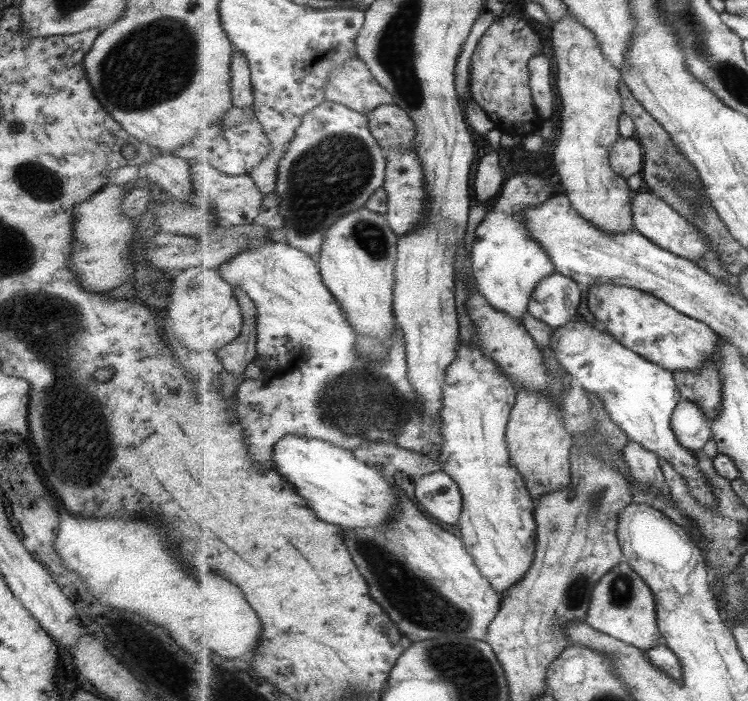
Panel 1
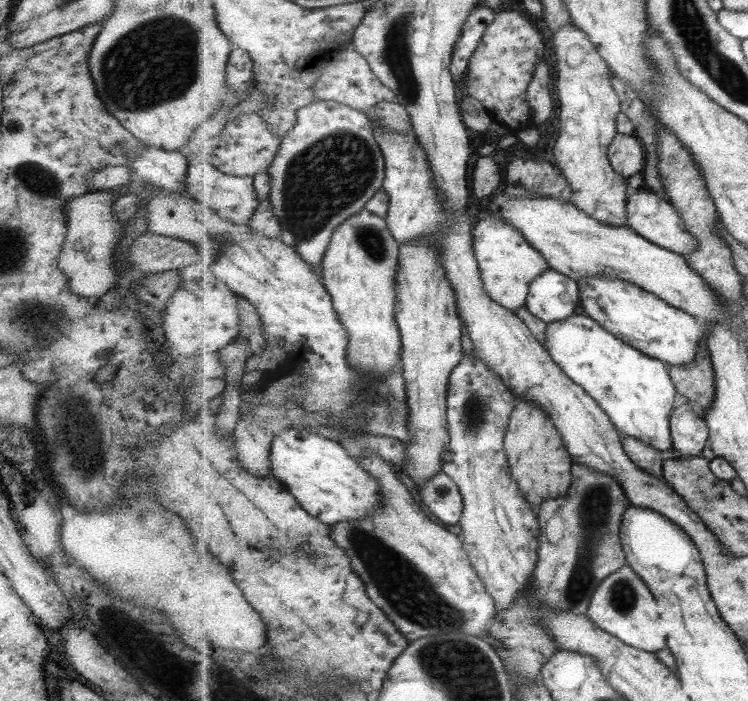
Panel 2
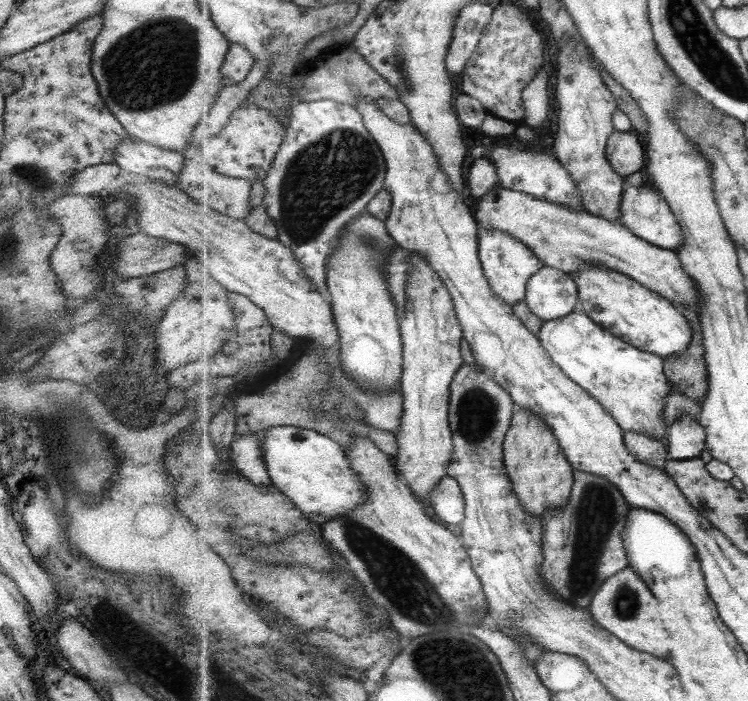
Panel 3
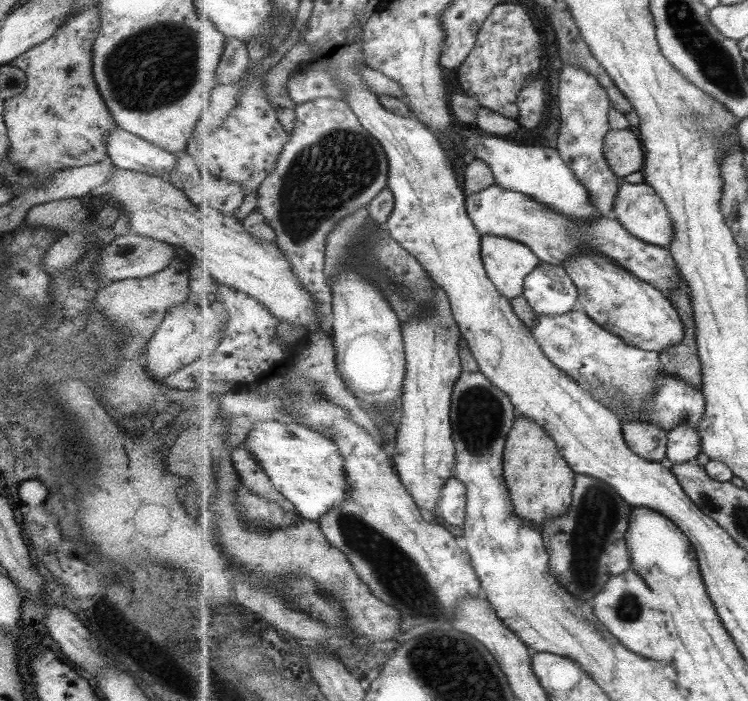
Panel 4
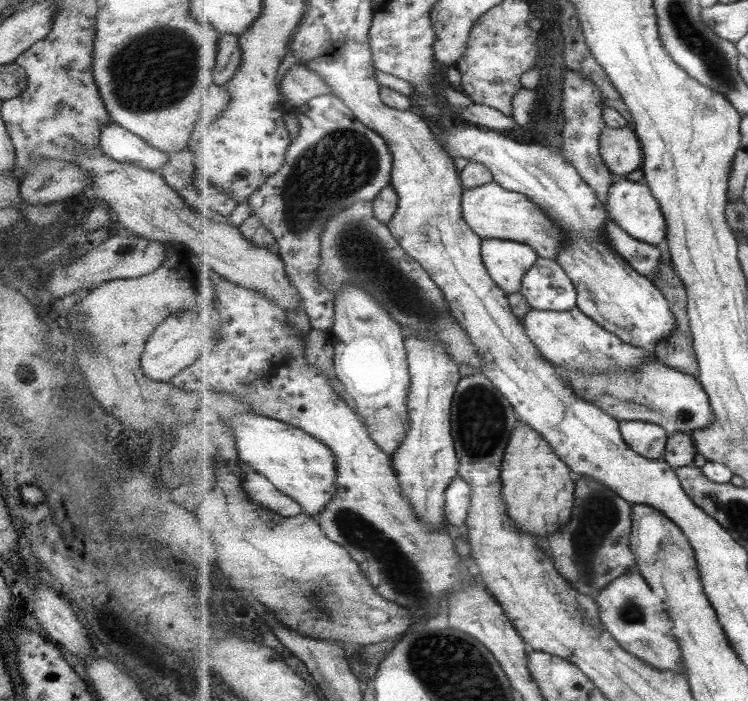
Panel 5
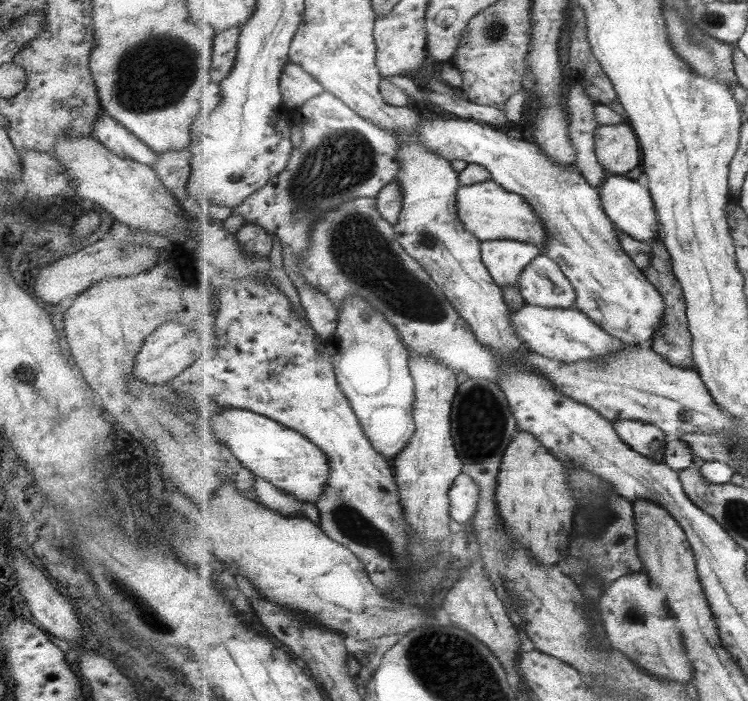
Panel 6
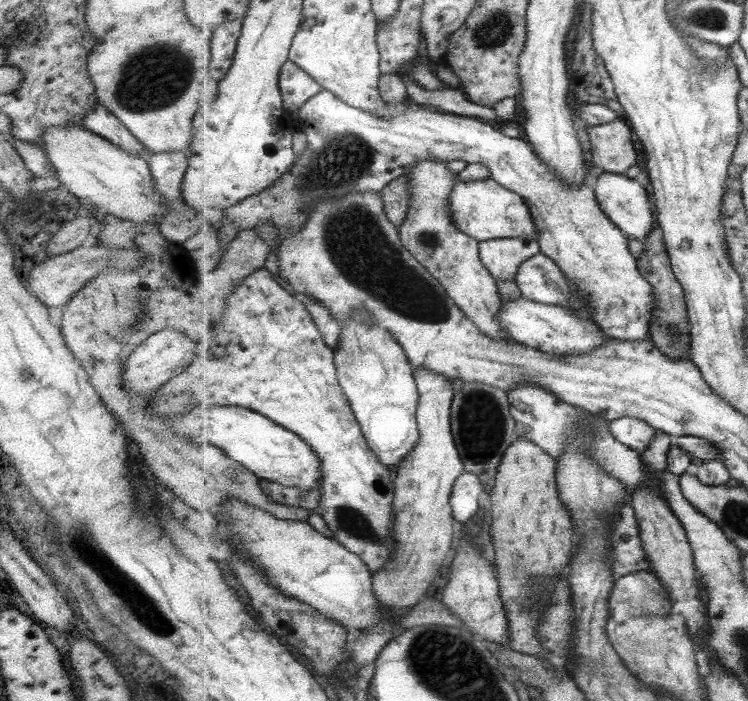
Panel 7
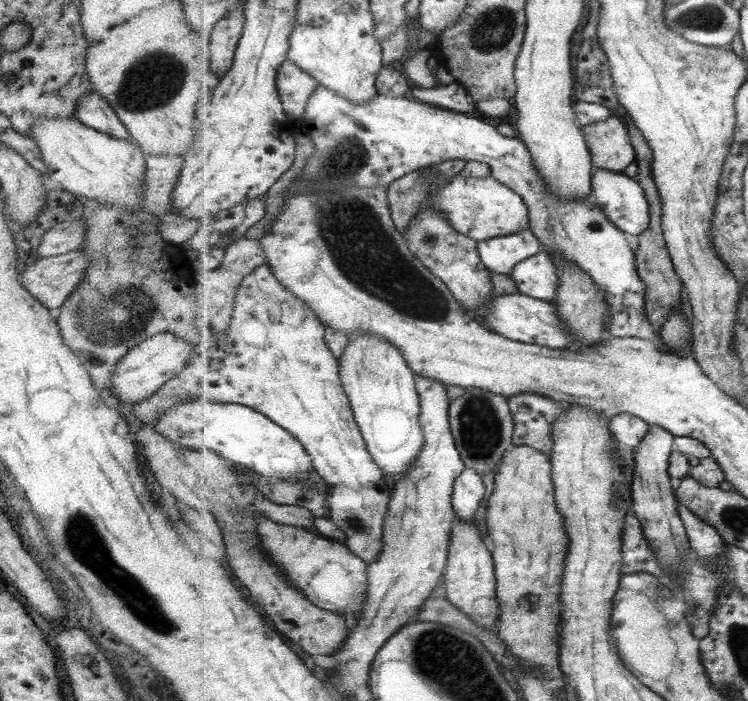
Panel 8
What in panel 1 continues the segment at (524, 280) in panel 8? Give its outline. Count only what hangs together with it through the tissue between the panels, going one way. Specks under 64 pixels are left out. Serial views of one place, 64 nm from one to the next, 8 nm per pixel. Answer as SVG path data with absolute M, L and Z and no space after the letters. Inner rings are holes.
M559 274L547 276L531 295L530 313L554 329L577 320L581 306L580 284L571 277Z

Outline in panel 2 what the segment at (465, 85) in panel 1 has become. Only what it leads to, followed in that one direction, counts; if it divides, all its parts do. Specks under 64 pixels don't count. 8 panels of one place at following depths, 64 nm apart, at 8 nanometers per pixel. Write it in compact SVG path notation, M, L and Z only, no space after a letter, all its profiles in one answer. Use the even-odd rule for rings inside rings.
M481 4L473 11L471 18L466 20L467 26L463 29L463 38L459 39L459 44L455 47L453 63L451 63L451 72L456 79L467 76L471 57L479 48L487 27L495 21L497 11Z

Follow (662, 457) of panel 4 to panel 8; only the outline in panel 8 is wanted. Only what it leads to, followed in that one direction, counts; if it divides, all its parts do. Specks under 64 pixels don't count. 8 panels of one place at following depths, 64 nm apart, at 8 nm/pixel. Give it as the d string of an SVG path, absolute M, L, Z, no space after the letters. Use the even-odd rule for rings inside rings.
M621 413L613 417L609 422L609 427L618 444L631 451L639 448L651 429L651 425L645 420L629 413Z

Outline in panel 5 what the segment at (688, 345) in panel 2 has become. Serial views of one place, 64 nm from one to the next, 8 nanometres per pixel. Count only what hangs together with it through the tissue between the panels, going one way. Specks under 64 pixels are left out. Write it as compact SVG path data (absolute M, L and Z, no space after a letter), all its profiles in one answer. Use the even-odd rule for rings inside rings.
M472 123L459 124L451 128L441 128L438 134L434 134L434 140L446 150L447 155L456 158L467 159L469 162L481 162L489 168L493 174L494 182L502 185L507 191L519 192L530 197L543 212L567 232L567 238L562 250L558 252L556 261L566 269L566 273L574 281L578 288L578 307L598 321L609 332L622 337L627 344L647 348L657 347L659 342L671 338L675 333L679 320L675 318L675 312L671 312L670 300L666 294L651 279L637 272L626 258L620 256L605 239L605 224L609 216L605 203L599 200L596 191L589 185L563 154L547 146L537 144L521 144L513 138L507 138L499 132L487 130Z

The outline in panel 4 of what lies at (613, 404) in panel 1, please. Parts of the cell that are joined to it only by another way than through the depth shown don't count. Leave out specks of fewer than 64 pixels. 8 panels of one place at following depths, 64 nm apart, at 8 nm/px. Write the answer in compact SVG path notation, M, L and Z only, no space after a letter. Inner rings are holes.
M571 311L566 315L555 316L537 315L532 332L542 345L543 352L585 389L613 387L622 392L619 404L611 408L621 416L621 420L653 424L647 416L643 416L641 405L648 400L648 394L654 392L654 383L659 379L659 373L663 373L660 353L627 344L622 337L603 328L585 311Z

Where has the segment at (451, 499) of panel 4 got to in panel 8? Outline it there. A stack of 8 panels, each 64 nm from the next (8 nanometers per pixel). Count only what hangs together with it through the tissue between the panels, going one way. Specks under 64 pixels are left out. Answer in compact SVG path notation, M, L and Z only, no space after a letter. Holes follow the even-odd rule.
M466 468L454 484L454 509L456 517L472 520L481 508L481 502L487 494L487 486L481 474L475 469Z

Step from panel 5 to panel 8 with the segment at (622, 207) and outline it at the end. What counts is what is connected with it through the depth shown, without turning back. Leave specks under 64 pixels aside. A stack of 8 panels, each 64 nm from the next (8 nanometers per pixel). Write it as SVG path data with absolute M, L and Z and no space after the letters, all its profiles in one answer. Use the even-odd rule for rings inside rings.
M595 169L592 181L593 191L590 200L603 209L603 212L614 221L623 232L627 233L634 241L651 226L651 204L645 190L637 180L625 176L623 173L607 169Z

